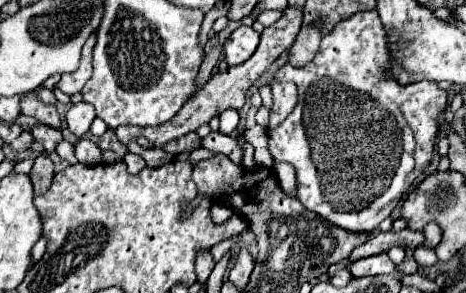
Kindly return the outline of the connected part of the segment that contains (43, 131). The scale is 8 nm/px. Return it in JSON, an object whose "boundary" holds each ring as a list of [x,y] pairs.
{"boundary":[[[36,124],[36,126],[32,126],[30,132],[32,132],[34,140],[38,140],[38,142],[44,146],[44,150],[46,150],[48,154],[54,152],[56,142],[62,140],[62,132],[60,132],[60,130],[56,130],[56,128],[48,128],[48,126],[44,126],[44,124]]]}

